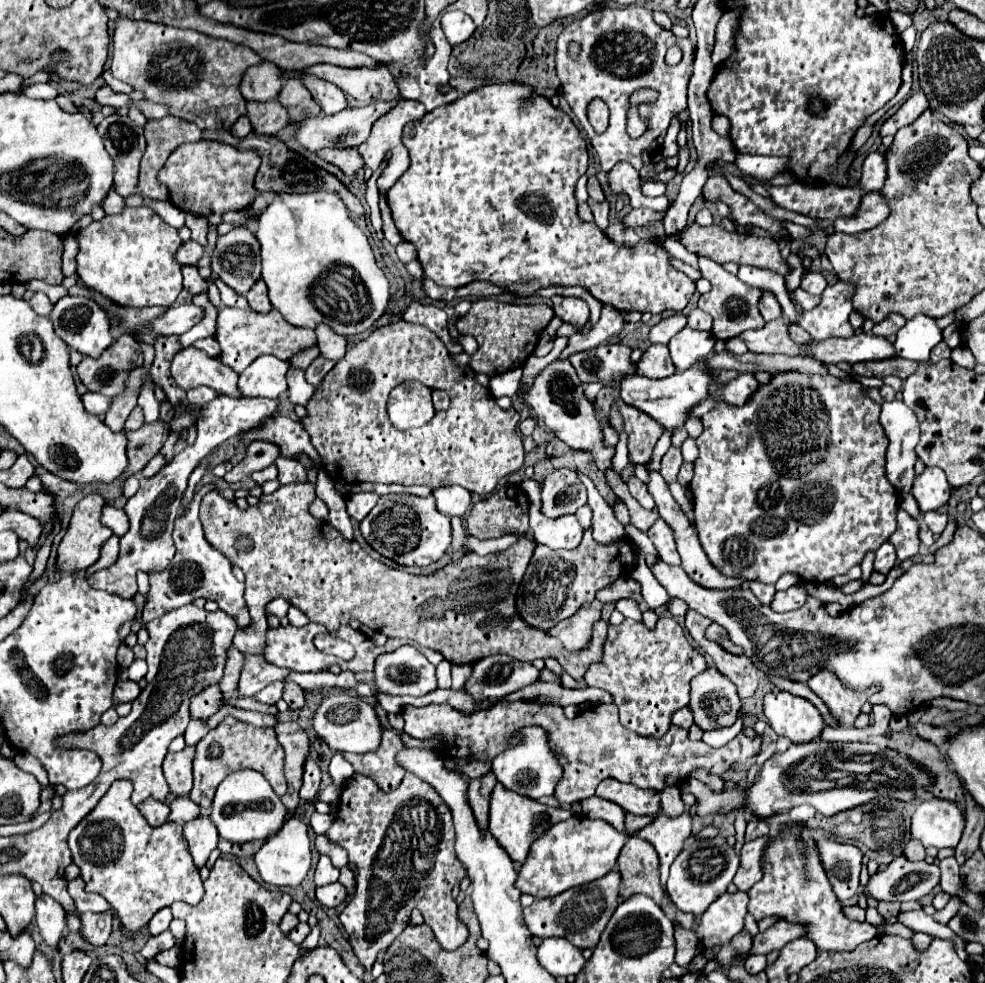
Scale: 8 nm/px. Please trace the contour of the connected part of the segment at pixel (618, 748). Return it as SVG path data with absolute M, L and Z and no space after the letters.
M498 702L490 710L480 710L470 716L450 708L448 704L430 704L422 708L406 706L402 708L404 732L418 740L440 738L444 744L444 754L452 758L470 758L470 760L494 760L508 746L516 744L516 734L528 726L540 726L546 732L548 746L560 760L564 774L556 784L554 796L558 802L572 804L574 800L584 800L595 795L600 780L614 778L618 782L630 782L638 788L648 788L662 792L668 786L682 784L692 770L704 768L710 774L722 776L732 764L746 764L760 752L760 736L748 738L738 734L722 748L710 748L708 744L690 742L688 732L678 726L670 726L668 734L660 740L648 740L620 724L616 704L598 704L588 706L578 712L574 720L568 720L562 714L560 706L544 706L538 702Z

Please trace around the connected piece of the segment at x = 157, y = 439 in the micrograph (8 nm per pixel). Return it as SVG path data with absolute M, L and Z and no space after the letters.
M158 420L152 424L144 424L136 432L126 432L126 434L128 434L126 474L132 476L132 474L138 474L144 468L144 464L148 464L160 452L160 448L168 438L168 428L166 428L166 422Z

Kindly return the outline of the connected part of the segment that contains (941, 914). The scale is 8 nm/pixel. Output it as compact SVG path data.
M954 896L954 898L950 898L950 902L948 902L942 910L938 910L938 912L934 914L934 920L936 920L936 922L940 922L940 924L948 924L948 920L956 914L958 906L960 906L960 900L958 900L956 896Z

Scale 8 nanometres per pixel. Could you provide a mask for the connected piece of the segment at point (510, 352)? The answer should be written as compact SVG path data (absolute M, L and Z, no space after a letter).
M478 300L472 304L470 312L458 318L456 328L460 334L470 334L476 338L480 354L470 356L470 366L474 372L496 376L514 368L522 368L528 356L536 350L540 332L550 324L554 312L546 304L506 304L496 300Z

